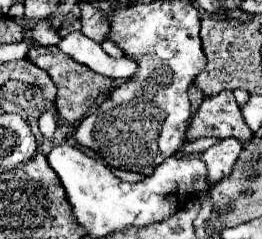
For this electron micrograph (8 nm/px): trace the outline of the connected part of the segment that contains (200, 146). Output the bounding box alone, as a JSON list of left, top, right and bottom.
[174,137,218,158]

